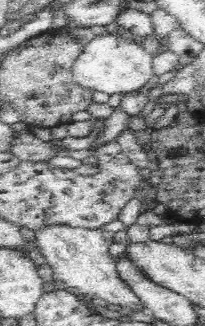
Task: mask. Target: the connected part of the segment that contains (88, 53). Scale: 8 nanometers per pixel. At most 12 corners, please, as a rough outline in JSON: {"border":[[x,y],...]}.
{"border":[[101,35],[83,46],[73,80],[131,95],[154,75],[136,41]]}

